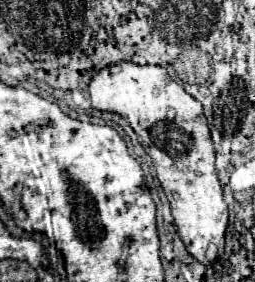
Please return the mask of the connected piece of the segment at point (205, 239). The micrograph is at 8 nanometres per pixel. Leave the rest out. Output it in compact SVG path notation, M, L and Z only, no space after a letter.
M117 62L113 66L103 68L99 74L93 76L89 84L91 104L95 110L107 110L123 116L135 134L143 138L145 152L151 156L157 178L169 198L171 214L175 218L177 232L187 248L187 252L201 264L211 265L216 258L220 258L225 250L225 228L227 228L227 204L223 200L223 188L219 184L215 172L215 148L211 142L207 118L203 114L203 106L189 96L183 86L173 82L165 68L161 66L139 66L133 62Z

